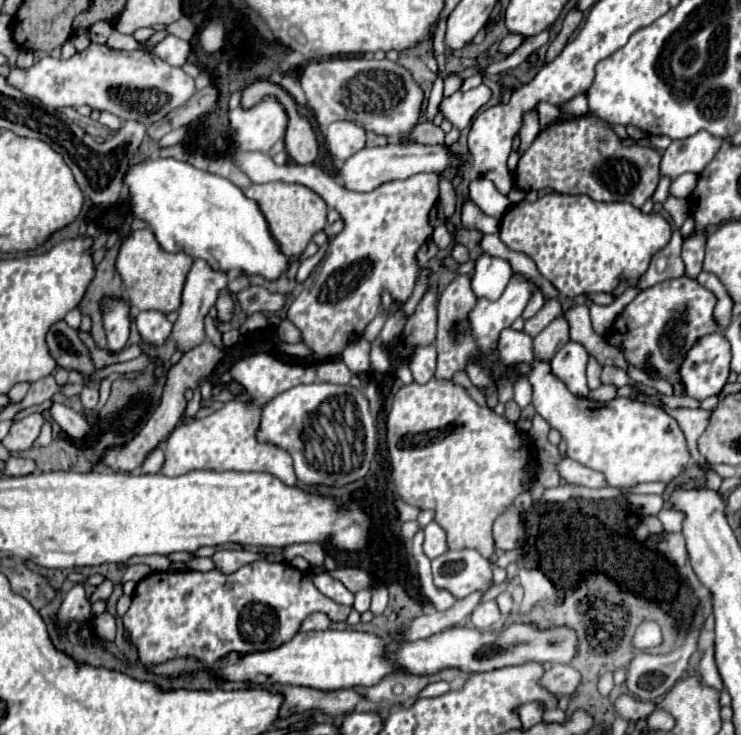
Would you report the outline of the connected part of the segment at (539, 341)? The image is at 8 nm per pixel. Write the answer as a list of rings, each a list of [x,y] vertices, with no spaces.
[[[556,317],[536,339],[534,339],[534,353],[536,357],[550,361],[556,351],[570,341],[570,325],[566,317]]]

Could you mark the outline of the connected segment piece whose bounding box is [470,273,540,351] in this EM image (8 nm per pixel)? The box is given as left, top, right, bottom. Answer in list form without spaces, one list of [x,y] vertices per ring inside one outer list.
[[[512,273],[504,293],[496,299],[478,299],[470,313],[472,333],[482,351],[490,351],[498,343],[498,335],[504,327],[510,327],[518,319],[540,287],[522,273]]]

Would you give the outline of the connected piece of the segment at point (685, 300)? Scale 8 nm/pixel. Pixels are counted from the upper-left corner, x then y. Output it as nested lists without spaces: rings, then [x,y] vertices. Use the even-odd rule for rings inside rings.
[[[678,277],[662,281],[646,291],[640,291],[622,309],[622,313],[616,315],[606,339],[624,353],[624,359],[630,365],[656,373],[674,387],[674,395],[684,395],[684,383],[678,371],[686,353],[700,337],[718,333],[722,329],[714,317],[716,301],[716,295],[702,287],[696,279]]]

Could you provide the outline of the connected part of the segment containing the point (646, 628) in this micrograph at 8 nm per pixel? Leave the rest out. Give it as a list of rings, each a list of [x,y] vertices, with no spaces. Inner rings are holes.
[[[646,621],[638,627],[636,637],[634,637],[636,649],[648,649],[648,647],[654,647],[654,645],[660,645],[660,643],[662,643],[662,633],[660,633],[660,627],[656,623]]]

